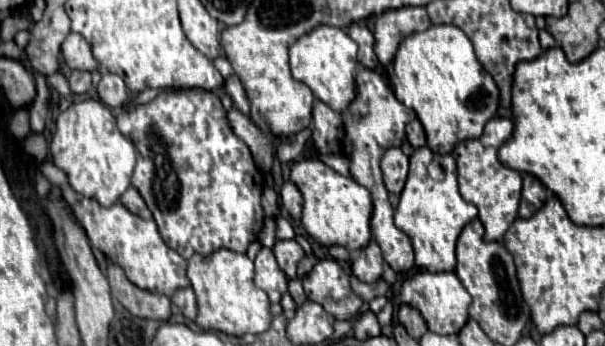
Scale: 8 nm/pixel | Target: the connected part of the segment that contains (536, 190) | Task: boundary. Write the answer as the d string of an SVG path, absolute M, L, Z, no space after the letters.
M531 174L523 176L523 196L521 196L521 206L519 206L519 216L521 218L529 218L533 216L545 202L547 198L547 188L541 184L541 180L537 180Z

